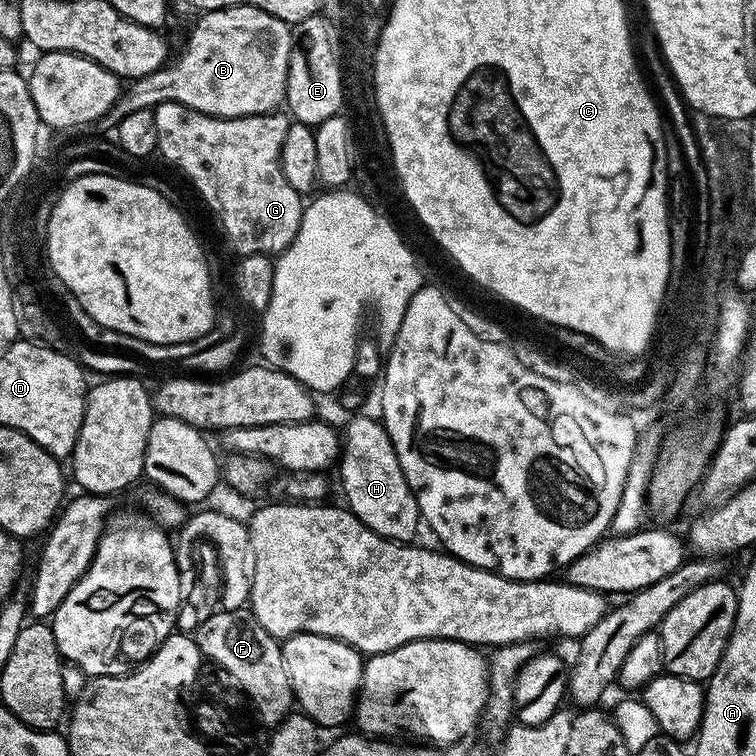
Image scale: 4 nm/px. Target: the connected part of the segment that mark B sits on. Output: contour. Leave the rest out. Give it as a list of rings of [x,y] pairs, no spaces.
[[[234,6],[213,12],[205,12],[201,20],[192,28],[180,57],[173,59],[163,68],[154,70],[154,74],[146,74],[142,78],[131,81],[121,91],[119,98],[90,125],[91,131],[111,133],[126,118],[126,114],[134,114],[134,110],[155,110],[162,102],[178,102],[182,106],[190,106],[190,110],[198,110],[211,116],[261,116],[263,112],[275,112],[284,104],[286,90],[286,74],[290,66],[290,50],[292,49],[292,28],[272,16],[266,10],[258,10],[254,6]]]

